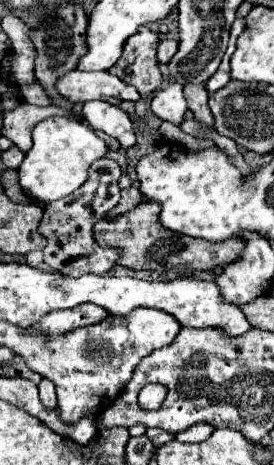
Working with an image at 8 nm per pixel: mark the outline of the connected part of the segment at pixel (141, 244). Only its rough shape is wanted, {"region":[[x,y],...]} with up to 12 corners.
{"region":[[158,203],[94,225],[126,269],[212,271],[242,239],[206,241],[158,223]]}

